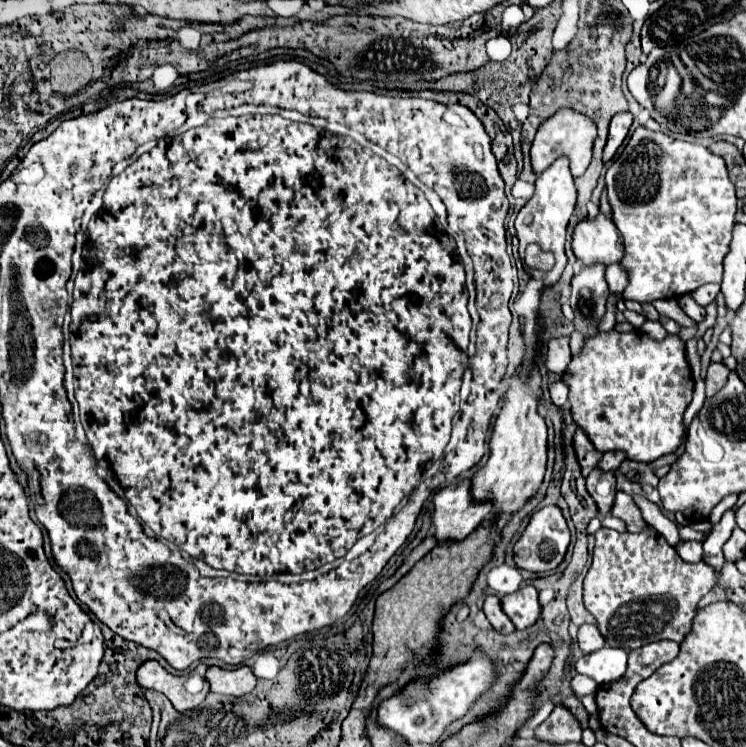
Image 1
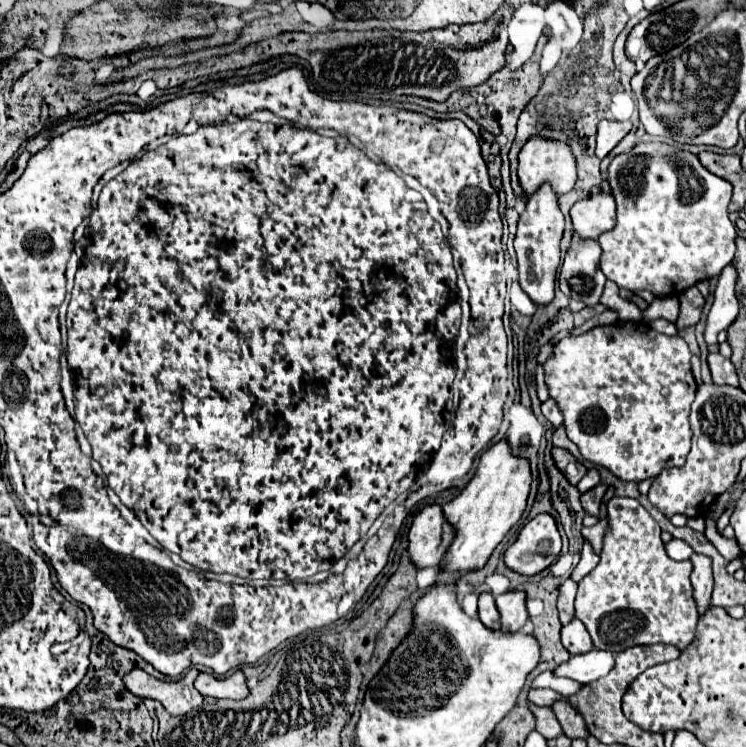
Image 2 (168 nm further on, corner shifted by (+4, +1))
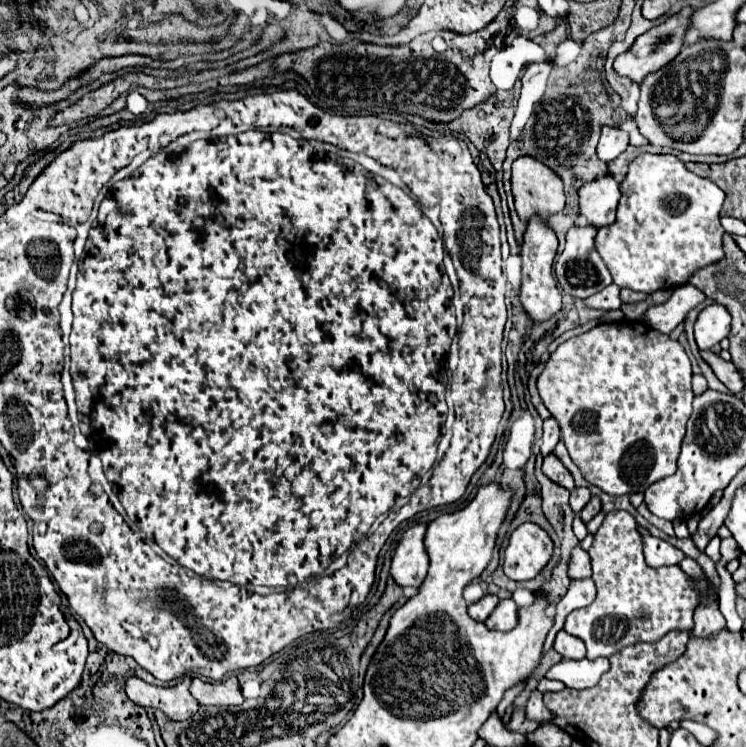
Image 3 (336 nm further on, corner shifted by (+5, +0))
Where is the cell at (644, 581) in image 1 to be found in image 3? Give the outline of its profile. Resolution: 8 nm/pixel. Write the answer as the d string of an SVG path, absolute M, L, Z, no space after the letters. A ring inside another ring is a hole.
M611 511L605 515L605 521L599 527L589 549L589 557L593 565L593 581L597 585L597 597L591 605L573 611L565 621L565 631L585 643L587 659L611 657L619 649L633 643L659 641L671 629L691 629L691 617L697 607L697 593L691 587L691 579L679 569L679 565L659 569L651 569L649 565L645 565L641 535L637 533L635 519L627 511Z

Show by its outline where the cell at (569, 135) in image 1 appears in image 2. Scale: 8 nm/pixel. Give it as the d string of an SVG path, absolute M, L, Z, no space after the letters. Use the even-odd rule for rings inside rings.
M532 136L524 148L520 150L518 156L518 178L520 186L526 194L532 194L540 184L550 182L556 194L570 192L576 184L576 156L564 140L554 140L554 138L544 138L544 136Z

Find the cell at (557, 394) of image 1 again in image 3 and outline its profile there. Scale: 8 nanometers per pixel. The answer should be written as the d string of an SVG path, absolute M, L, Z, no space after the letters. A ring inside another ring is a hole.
M551 417L551 419L545 419L545 423L543 423L543 437L541 437L541 441L543 441L543 445L541 445L541 455L543 457L547 457L549 453L553 453L553 449L555 449L555 445L559 443L559 439L561 439L561 431L559 431L559 425L557 425L557 421Z

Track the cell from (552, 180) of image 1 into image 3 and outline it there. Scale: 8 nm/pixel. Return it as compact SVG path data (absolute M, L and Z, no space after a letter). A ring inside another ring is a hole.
M529 221L523 247L521 247L521 261L523 261L523 283L521 283L521 305L525 307L527 315L535 323L549 321L553 315L561 311L561 293L557 289L557 281L553 277L553 259L557 253L557 237L547 227L545 221Z

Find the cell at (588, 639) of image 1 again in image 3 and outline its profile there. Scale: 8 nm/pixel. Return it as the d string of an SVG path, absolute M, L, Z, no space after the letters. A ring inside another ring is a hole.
M559 631L553 649L563 657L563 659L583 659L585 657L585 645L577 637L569 637L569 633Z

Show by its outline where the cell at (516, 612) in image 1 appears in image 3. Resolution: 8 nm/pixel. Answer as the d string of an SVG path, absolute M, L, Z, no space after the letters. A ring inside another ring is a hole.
M503 599L485 621L487 629L511 631L517 625L517 605L511 599Z

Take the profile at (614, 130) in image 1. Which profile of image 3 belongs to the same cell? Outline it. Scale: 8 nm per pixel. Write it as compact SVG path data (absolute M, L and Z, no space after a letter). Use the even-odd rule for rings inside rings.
M603 127L601 139L597 145L599 159L609 163L615 157L619 157L627 149L627 145L629 145L629 133L627 131L623 131L619 127Z

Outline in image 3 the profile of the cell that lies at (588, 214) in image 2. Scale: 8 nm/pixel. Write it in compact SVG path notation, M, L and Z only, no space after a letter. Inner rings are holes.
M599 177L597 181L589 181L579 189L579 207L581 215L587 217L589 225L605 227L615 221L615 209L621 197L619 183L611 177Z

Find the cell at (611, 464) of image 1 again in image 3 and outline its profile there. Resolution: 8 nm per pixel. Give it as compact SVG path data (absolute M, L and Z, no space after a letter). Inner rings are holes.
M587 487L573 489L573 491L571 491L571 501L569 501L569 505L571 505L571 509L573 509L575 513L579 513L579 511L589 503L589 499L591 499L591 493L589 493Z

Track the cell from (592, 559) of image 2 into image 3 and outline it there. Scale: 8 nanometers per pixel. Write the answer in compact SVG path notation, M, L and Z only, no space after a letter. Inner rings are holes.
M593 579L571 581L571 587L569 587L567 595L557 603L555 625L553 625L551 635L547 635L547 641L545 641L545 649L547 649L547 651L553 647L555 633L559 633L559 629L563 629L567 615L569 615L571 611L579 609L579 607L587 607L589 603L593 603L593 599L595 599L595 583L593 583Z

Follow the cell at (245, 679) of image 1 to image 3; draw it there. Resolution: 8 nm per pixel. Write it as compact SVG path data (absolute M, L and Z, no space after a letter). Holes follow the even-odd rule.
M231 675L219 683L207 683L207 681L201 681L195 677L189 691L199 701L199 705L223 707L223 705L241 705L245 701L235 675Z

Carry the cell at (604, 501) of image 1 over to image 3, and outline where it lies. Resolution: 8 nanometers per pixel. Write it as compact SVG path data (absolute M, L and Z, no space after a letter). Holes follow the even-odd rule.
M591 497L591 501L585 505L585 509L581 511L581 519L583 519L583 523L589 523L597 513L601 511L601 501L599 501L599 497Z

